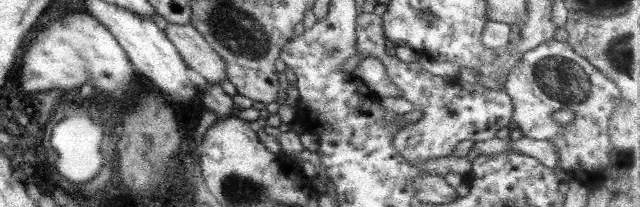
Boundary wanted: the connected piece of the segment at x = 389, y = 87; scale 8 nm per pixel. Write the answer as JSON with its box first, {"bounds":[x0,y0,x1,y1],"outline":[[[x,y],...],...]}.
{"bounds":[352,57,400,99],"outline":[[[364,57],[352,70],[353,74],[377,97],[389,96],[398,99],[400,91],[389,81],[384,65],[374,57]]]}

